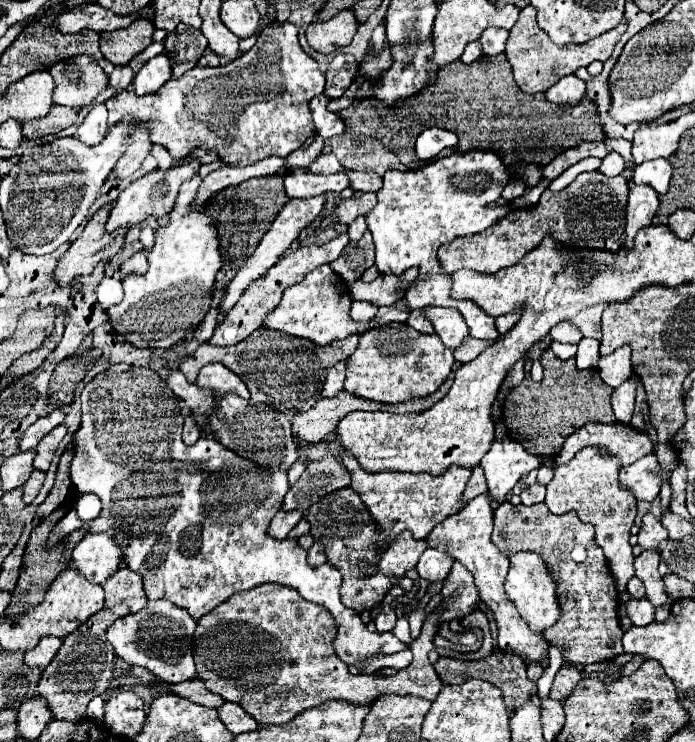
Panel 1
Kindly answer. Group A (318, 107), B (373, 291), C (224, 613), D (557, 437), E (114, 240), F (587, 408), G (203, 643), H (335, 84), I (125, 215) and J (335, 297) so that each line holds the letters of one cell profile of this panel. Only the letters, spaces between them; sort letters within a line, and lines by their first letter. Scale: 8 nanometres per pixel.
A
B
C G
D F
E
H
I
J

